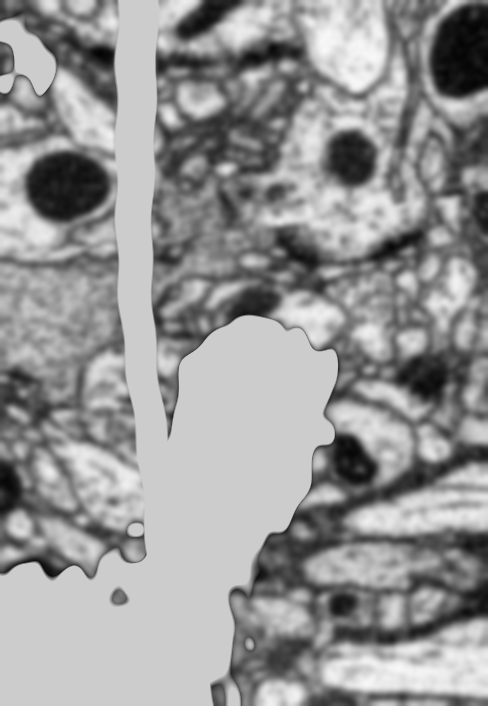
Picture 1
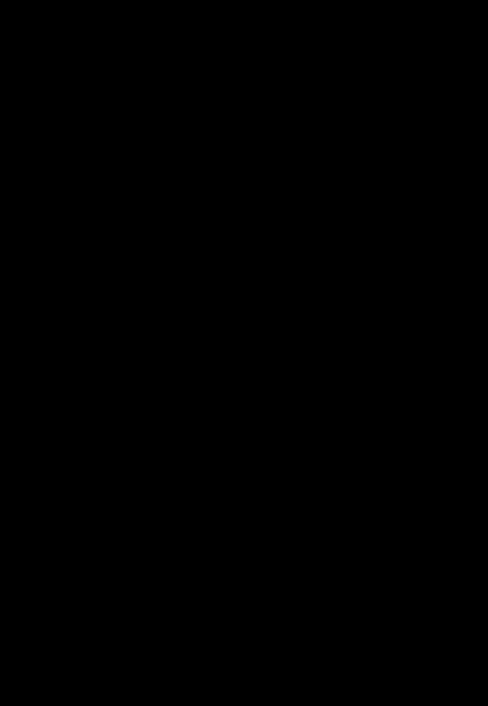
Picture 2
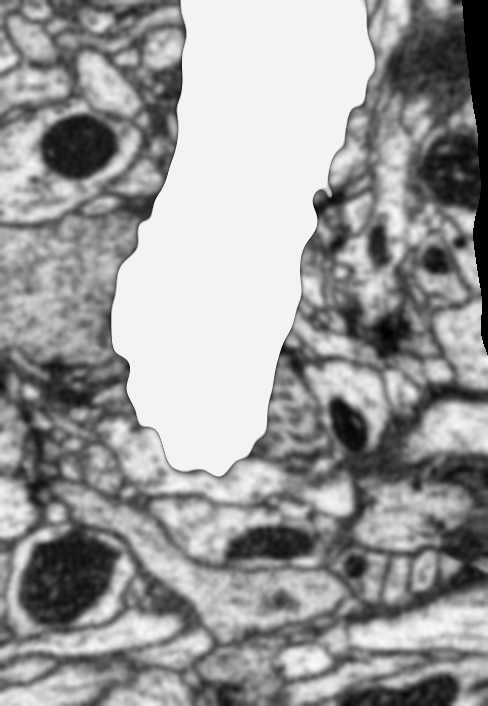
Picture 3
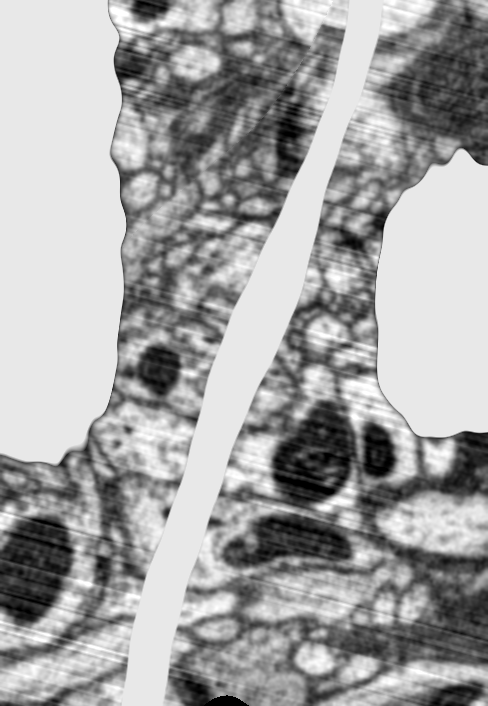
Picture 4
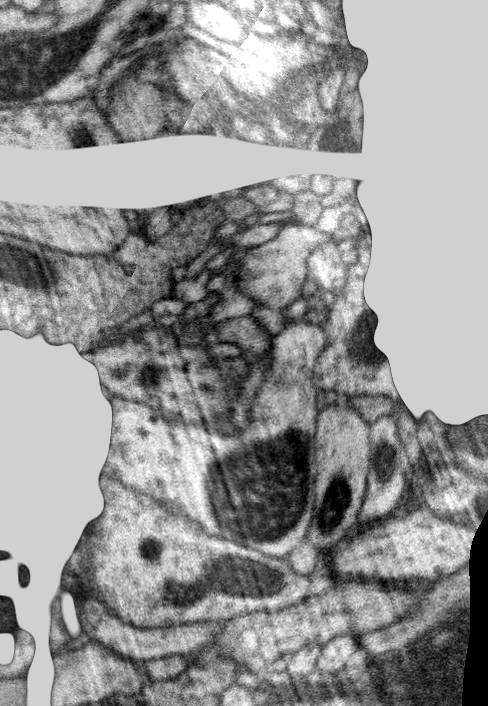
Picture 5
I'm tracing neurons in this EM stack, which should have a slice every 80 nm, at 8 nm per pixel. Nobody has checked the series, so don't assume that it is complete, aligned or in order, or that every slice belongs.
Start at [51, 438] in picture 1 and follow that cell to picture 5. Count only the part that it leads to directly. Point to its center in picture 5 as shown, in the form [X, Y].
[258, 493]

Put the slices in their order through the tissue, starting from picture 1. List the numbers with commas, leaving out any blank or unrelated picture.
1, 3, 4, 5

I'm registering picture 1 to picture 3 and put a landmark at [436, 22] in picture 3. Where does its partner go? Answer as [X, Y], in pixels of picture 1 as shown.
[432, 104]

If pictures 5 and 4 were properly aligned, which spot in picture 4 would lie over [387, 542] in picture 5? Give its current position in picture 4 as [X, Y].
[447, 517]

